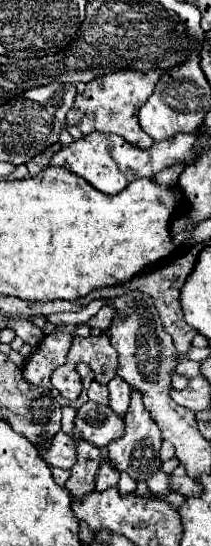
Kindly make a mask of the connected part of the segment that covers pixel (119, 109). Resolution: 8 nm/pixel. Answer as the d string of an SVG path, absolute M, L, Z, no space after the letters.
M116 71L112 75L102 75L102 79L90 81L86 91L74 99L74 107L68 111L68 125L78 127L84 135L90 135L92 131L114 133L140 149L148 149L154 141L140 129L136 113L154 91L160 75L162 71L150 71L150 75L138 75L138 71Z

